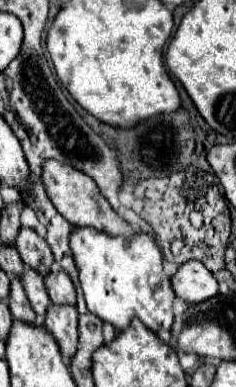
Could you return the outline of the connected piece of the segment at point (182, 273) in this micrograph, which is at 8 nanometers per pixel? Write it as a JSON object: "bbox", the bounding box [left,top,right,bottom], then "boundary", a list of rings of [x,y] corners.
{"bbox":[171,260,219,304],"boundary":[[[189,260],[181,264],[179,270],[171,276],[171,286],[177,298],[185,300],[187,304],[209,300],[219,292],[217,280],[199,260]]]}

